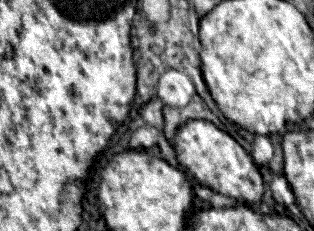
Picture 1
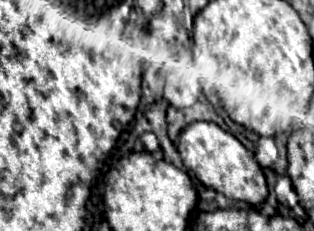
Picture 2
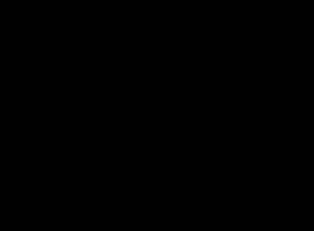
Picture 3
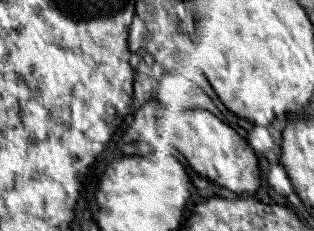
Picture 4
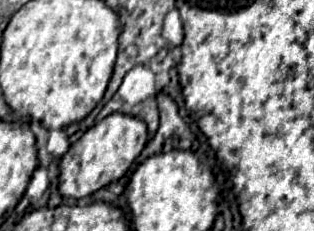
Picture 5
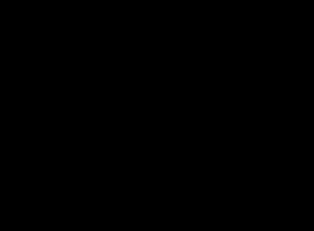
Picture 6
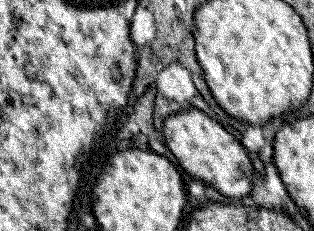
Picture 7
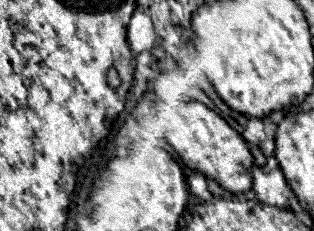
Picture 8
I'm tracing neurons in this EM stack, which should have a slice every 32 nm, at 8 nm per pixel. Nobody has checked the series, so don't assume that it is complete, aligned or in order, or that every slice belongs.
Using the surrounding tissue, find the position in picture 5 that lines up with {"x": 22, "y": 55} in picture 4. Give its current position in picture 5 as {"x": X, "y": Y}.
{"x": 289, "y": 49}

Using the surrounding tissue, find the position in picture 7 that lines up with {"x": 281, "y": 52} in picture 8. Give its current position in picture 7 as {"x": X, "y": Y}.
{"x": 278, "y": 57}

